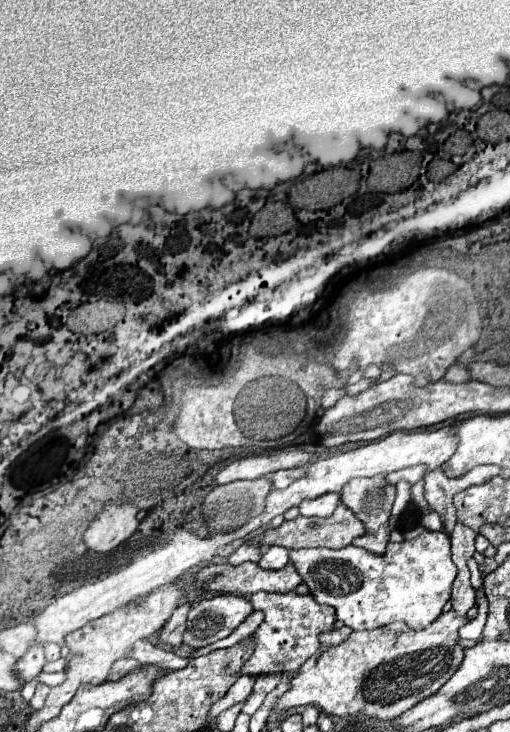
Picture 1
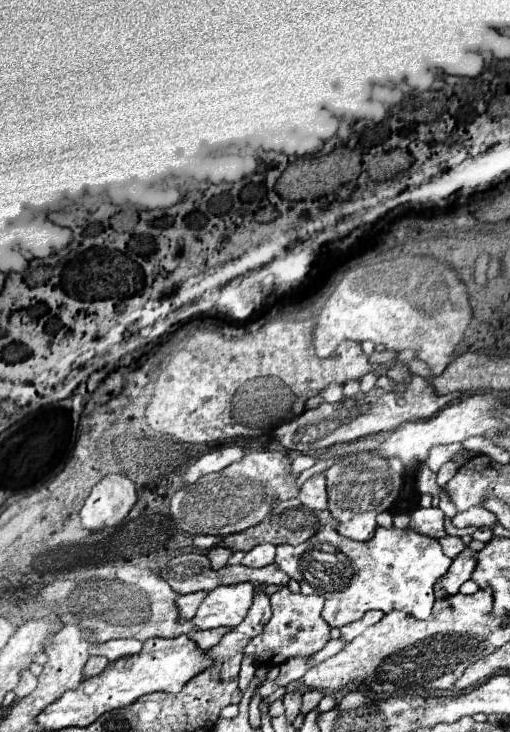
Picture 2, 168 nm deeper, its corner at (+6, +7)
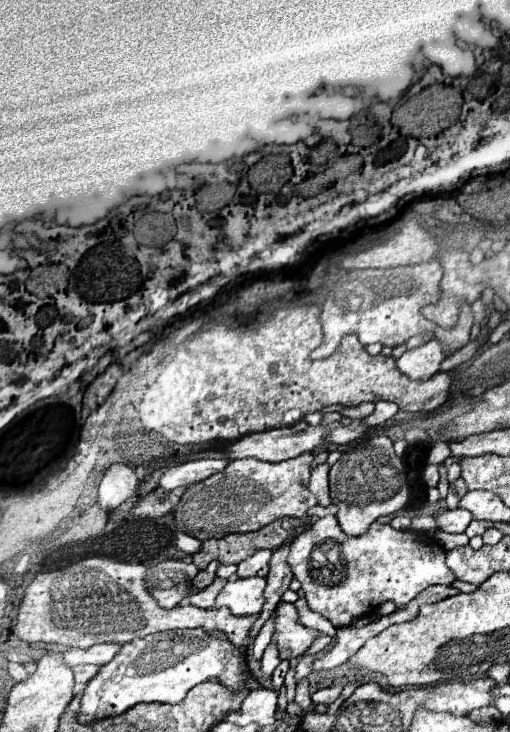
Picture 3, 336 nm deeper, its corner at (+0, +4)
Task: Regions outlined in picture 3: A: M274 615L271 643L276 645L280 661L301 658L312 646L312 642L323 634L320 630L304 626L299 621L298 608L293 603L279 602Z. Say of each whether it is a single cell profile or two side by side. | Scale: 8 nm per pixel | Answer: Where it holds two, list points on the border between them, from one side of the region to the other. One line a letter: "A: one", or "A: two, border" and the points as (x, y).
A: one

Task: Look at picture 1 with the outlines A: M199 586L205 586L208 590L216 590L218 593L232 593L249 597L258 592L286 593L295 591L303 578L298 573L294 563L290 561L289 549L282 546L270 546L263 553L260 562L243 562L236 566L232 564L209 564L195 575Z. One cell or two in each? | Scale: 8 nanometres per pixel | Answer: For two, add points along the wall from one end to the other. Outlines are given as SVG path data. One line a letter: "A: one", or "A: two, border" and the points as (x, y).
A: two, border (289, 561), (278, 569), (268, 569), (260, 566), (257, 562)

